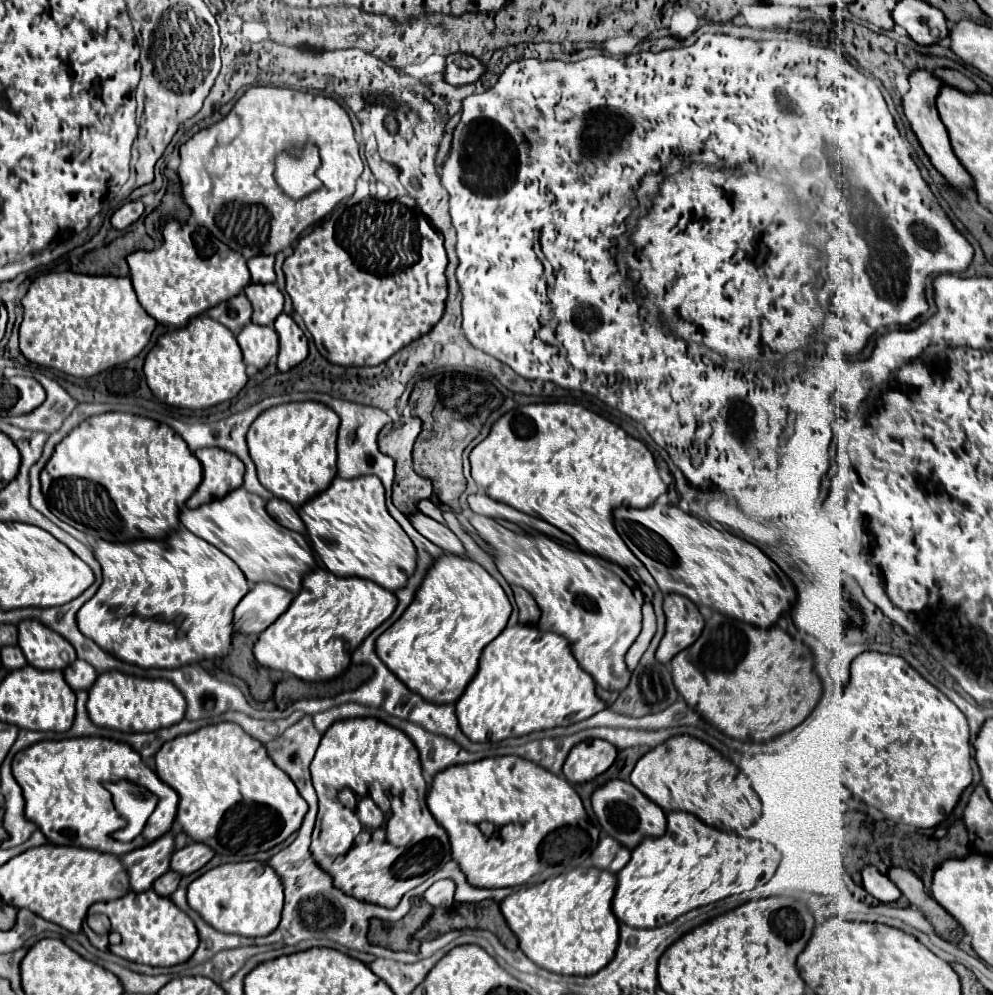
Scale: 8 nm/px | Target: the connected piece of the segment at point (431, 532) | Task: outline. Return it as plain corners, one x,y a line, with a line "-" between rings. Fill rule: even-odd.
420,511
412,513
408,519
410,519
410,523
414,525
414,529
418,533
422,533
426,539
436,543
444,551
448,551
448,553
464,553
464,545
460,543
460,539
446,525
430,519
428,515
422,515

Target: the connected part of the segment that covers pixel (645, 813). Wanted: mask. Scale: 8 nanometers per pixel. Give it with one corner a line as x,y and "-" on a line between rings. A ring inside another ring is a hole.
612,779
608,783
604,783
602,787
598,787
592,797
592,809
598,817
600,827
614,837
616,841
620,841
622,845
626,845
628,849
634,849
644,837
660,837
666,831
666,815
664,811
652,803
650,799
642,797
642,793
628,781
622,779

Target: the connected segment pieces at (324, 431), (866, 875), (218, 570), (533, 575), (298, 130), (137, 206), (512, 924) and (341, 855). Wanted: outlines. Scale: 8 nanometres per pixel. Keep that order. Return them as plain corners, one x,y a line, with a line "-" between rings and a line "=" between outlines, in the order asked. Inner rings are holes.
318,401
284,403
266,409
248,431
248,449
260,483
272,491
274,497
286,499
294,507
300,507
318,491
324,491
336,477
338,427
338,415
=
872,865
862,869
862,881
864,881
864,889
870,895
874,895
878,901
894,903
900,897
898,887
886,875
882,875
876,867
872,867
=
186,531
186,537
188,537
188,541
186,541
186,545
184,545
184,549
172,549
172,547
168,547
168,545
166,545
166,542
167,542
167,540
168,540
168,539
169,539
169,537
168,537
168,538
167,538
167,539
166,539
166,541
165,541
165,543
160,543
160,541
156,541
156,540
154,540
154,539
144,539
144,541
134,541
134,543
130,543
130,545
126,545
126,543
112,543
112,541
104,541
104,539
98,539
98,541
96,541
96,543
94,543
94,557
96,557
96,559
98,559
98,563
100,563
100,565
102,565
102,573
104,573
104,581
102,581
102,587
100,587
100,589
98,589
98,593
96,593
96,595
94,595
94,597
92,597
92,599
90,599
90,601
88,601
88,603
86,603
86,605
84,605
84,607
82,607
82,609
80,609
80,611
78,611
78,615
76,615
76,619
78,619
78,627
80,627
80,631
82,631
82,633
84,633
84,635
86,635
86,637
90,637
90,639
92,639
92,641
94,641
94,643
96,643
96,645
98,645
98,647
102,647
102,649
104,649
104,651
108,651
108,653
110,653
110,655
114,655
114,657
116,657
116,659
122,659
122,661
126,661
126,663
134,663
134,665
138,665
138,667
144,667
144,669
154,669
154,667
158,667
158,669
176,669
176,667
184,667
184,665
190,665
190,663
200,663
200,661
204,661
204,659
214,659
214,657
224,657
224,655
228,655
228,651
230,651
230,643
232,643
232,613
234,613
234,609
236,609
236,605
238,605
238,603
240,603
240,599
242,599
242,595
246,595
246,591
250,591
250,589
248,589
248,581
246,581
246,577
244,577
244,575
242,575
242,571
238,571
238,567
234,567
234,563
230,563
230,559
226,559
226,555
222,555
222,553
220,553
220,551
218,551
218,549
214,549
214,547
212,547
212,545
210,545
210,543
206,543
206,541
204,541
204,539
198,539
198,537
196,537
196,535
192,535
192,533
190,533
190,535
188,535
188,531
=
474,515
470,519
470,523
476,527
480,537
484,537
494,547
494,551
496,551
494,561
496,561
502,577
512,585
524,587
538,603
538,607
542,611
538,629
562,635
572,645
572,653
574,653
576,661
580,663
580,667
586,673
590,673
602,689
622,691
626,687
626,683
630,681
630,673
624,665
624,655
630,649
630,645
636,641
636,637
642,629
642,613
640,613
642,593
636,587
636,583
626,573
620,573
616,569
618,565
604,561
600,557
582,553
582,551
568,551
544,535
538,535
538,533
534,533
534,535
510,533
508,535
506,527
502,527
498,521
482,517
482,515
=
262,85
250,87
236,101
230,115
224,121
200,129
190,141
186,141
180,147
180,157
182,163
178,167
178,175
182,179
184,201
190,205
196,221
208,227
214,237
218,237
234,251
242,253
246,259
254,255
276,255
278,251
291,246
308,225
322,219
326,213
334,209
336,203
354,193
356,179
364,169
350,117
342,105
338,105
330,97
-
304,141
316,143
320,149
322,167
318,169
318,177
322,179
324,187
314,195
308,195
306,199
294,201
282,193
274,179
274,157
278,151
=
130,201
130,203
122,205
122,207
112,215
112,225
114,225
116,229
124,229
124,227
132,225
142,213
144,213
144,203
142,203
142,201
=
576,867
568,873
560,873
558,877
546,879
532,887
520,887
512,895
508,895
502,903
502,915
508,921
508,927
518,937
518,945
524,955
538,963
542,969
560,975
594,975
598,973
610,959
614,957
618,945
618,919
612,913
612,895
616,889
616,875
608,871
600,871
596,867
=
374,717
336,721
322,735
310,771
318,793
318,817
310,851
314,861
346,895
392,909
400,903
406,891
426,881
450,859
448,835
426,807
426,781
422,779
418,751
400,729

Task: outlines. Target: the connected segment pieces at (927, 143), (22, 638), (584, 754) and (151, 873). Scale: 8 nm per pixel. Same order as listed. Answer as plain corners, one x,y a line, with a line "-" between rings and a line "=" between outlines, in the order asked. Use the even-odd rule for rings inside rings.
914,69
914,71
910,73
910,91
904,95
902,103
904,103
904,113
906,113
908,121
912,123
912,129
914,129
914,133
916,133
920,145
924,147
926,155
930,157
932,165
948,179
950,185
960,187
962,183
972,183
972,179
970,179
968,171
966,171
966,169
960,165
960,161
956,159
956,155
954,155
954,151
952,151
952,147
950,147
948,131
946,131
946,127
944,127
944,123
942,123
938,111
936,111
934,99
936,99
936,95
938,95
940,87
942,87
942,79
938,79
932,71
928,71
928,69
=
26,619
18,623
18,647
22,649
28,665
36,669
64,671
76,661
76,651
62,635
50,631
44,623
=
586,739
568,753
562,775
570,783
586,783
604,773
616,759
616,747
604,739
=
168,831
166,835
152,841
150,845
144,845
120,857
122,865
130,875
132,891
142,893
150,889
154,879
158,879
168,871
170,855
174,853
174,837
176,833

